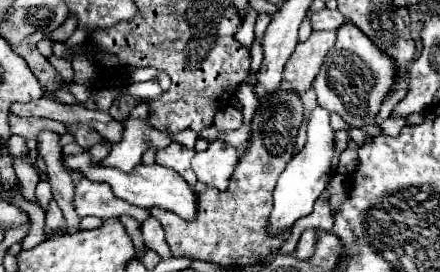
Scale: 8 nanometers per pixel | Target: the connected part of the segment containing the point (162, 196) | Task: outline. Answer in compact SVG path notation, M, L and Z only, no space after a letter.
M79 153L79 155L69 155L69 157L61 157L63 165L71 171L77 171L81 173L83 177L87 177L89 181L97 181L97 183L107 183L113 191L115 197L131 203L131 205L137 205L137 207L145 207L145 209L151 209L151 207L163 207L163 209L169 209L169 211L175 211L179 217L183 219L193 219L197 215L197 199L195 199L195 193L193 189L181 181L179 173L175 173L173 169L169 167L161 167L161 165L137 165L133 169L133 173L125 173L125 171L119 171L119 169L113 169L113 167L105 167L101 165L101 161L93 161L89 157L89 153Z

